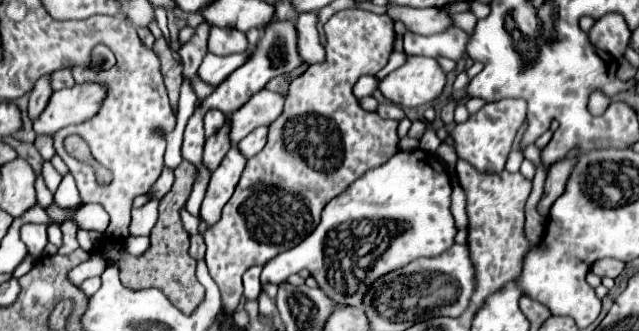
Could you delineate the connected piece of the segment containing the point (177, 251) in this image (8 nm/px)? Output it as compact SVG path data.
M182 161L176 167L176 181L172 185L172 191L160 199L160 219L152 231L152 243L150 249L144 255L130 255L126 251L124 241L105 241L102 245L101 256L105 260L106 267L114 266L120 269L120 279L126 287L130 289L144 289L144 287L158 287L164 291L164 295L178 307L182 313L192 313L204 299L204 287L198 283L194 269L196 261L190 257L188 247L190 247L190 235L182 227L180 221L180 207L188 201L190 197L190 187L196 177L196 169L192 163Z

